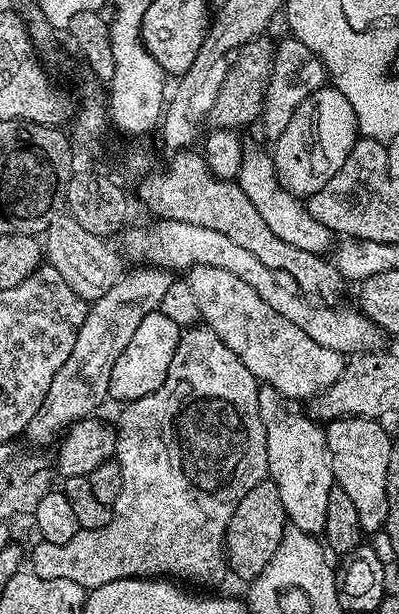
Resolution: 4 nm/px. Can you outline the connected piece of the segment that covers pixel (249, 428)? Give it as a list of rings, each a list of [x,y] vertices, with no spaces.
[[[190,327],[185,330],[176,347],[176,355],[172,355],[172,367],[168,367],[166,382],[152,395],[144,395],[144,399],[136,399],[121,406],[122,414],[118,417],[116,432],[118,435],[118,448],[116,460],[120,467],[120,475],[124,475],[124,487],[120,487],[120,495],[112,507],[110,522],[99,529],[79,529],[68,543],[48,543],[44,540],[37,542],[34,550],[29,550],[28,565],[40,579],[72,579],[72,583],[80,583],[80,587],[87,591],[100,587],[104,583],[112,583],[129,577],[144,577],[147,579],[173,579],[178,583],[190,585],[218,585],[228,577],[228,566],[224,556],[226,547],[226,528],[244,495],[252,491],[261,481],[267,480],[268,451],[266,450],[266,432],[264,423],[260,419],[260,399],[258,390],[260,383],[232,355],[230,348],[209,327]]]

